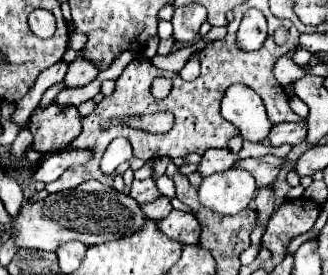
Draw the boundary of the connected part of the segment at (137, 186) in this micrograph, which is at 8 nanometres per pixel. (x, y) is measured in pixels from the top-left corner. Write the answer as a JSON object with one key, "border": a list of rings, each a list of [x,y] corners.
{"border":[[[143,179],[143,181],[133,181],[133,187],[131,187],[131,197],[137,201],[137,203],[149,203],[149,201],[155,201],[161,197],[161,191],[157,189],[155,181],[153,179]]]}

